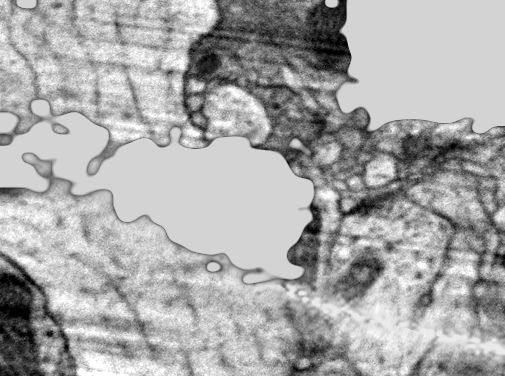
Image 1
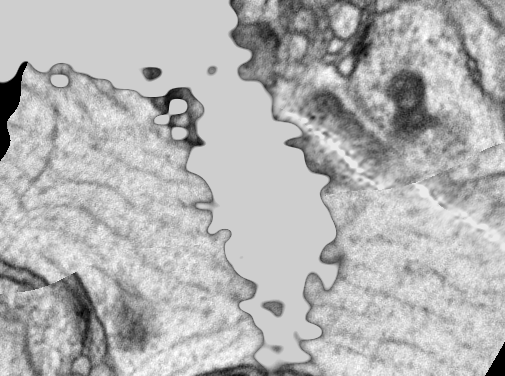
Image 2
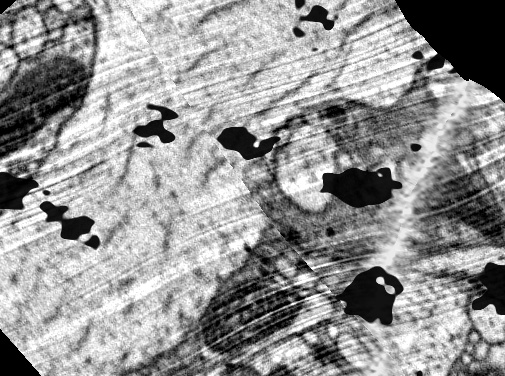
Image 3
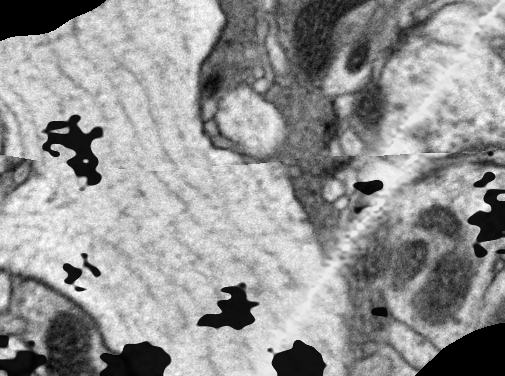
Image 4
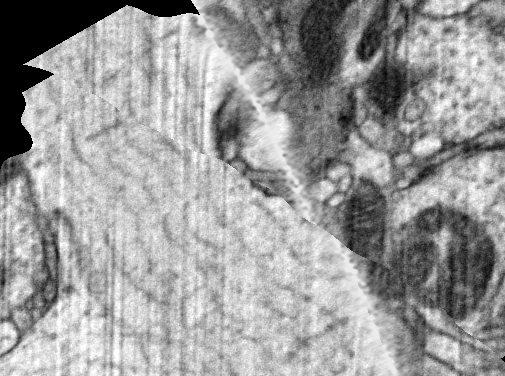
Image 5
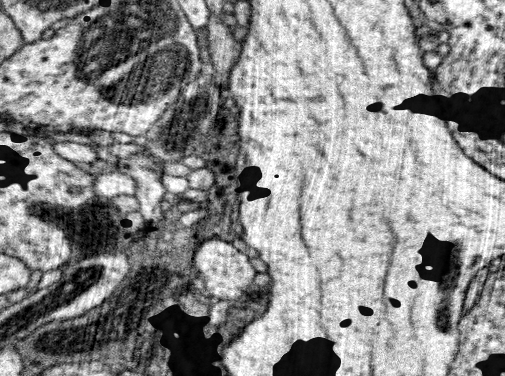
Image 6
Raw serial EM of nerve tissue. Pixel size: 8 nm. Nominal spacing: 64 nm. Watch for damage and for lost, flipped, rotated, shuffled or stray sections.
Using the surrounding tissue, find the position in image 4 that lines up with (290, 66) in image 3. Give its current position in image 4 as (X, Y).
(147, 113)

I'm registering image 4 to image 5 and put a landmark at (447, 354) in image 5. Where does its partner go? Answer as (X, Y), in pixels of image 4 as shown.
(400, 343)

